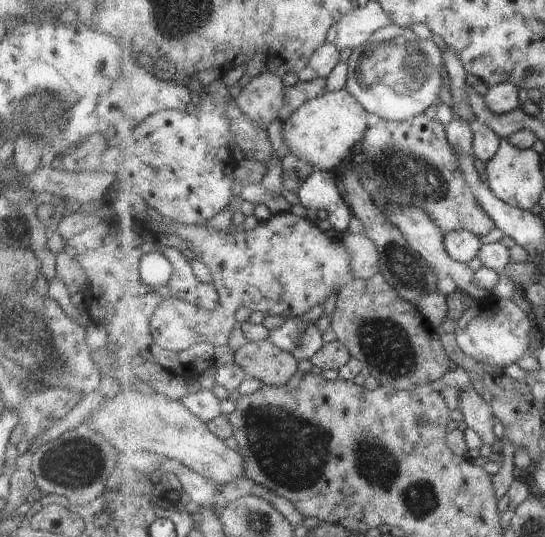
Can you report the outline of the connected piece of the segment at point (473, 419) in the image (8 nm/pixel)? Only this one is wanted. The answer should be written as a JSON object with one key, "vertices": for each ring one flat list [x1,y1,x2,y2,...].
{"vertices":[[473,385,461,392,459,409,465,417,463,426,474,429,485,446,499,450,501,440,494,433,494,427,499,421,494,415,494,407,480,396]]}

